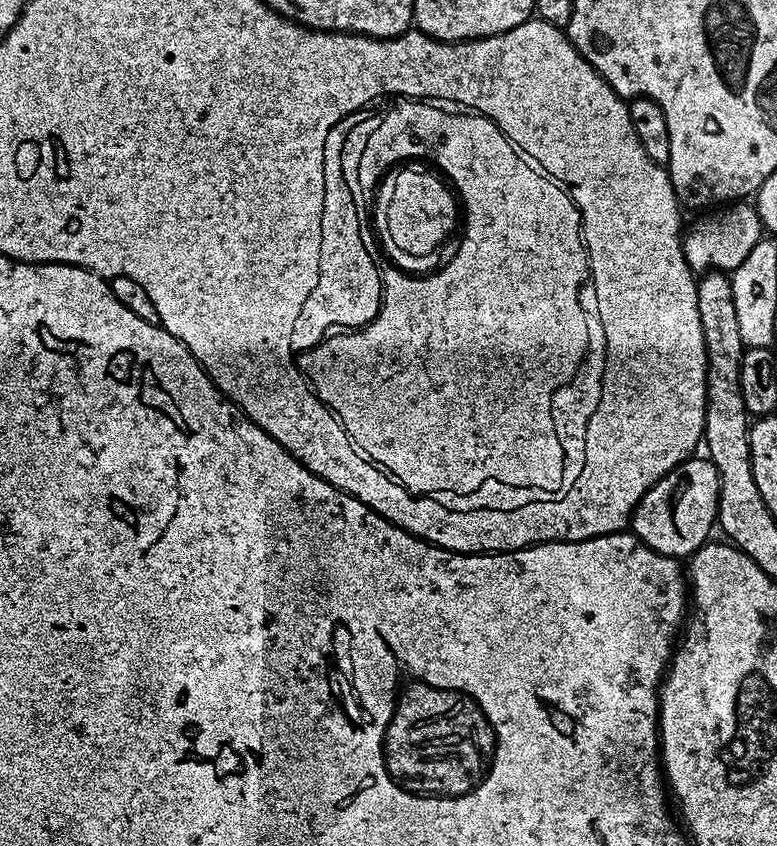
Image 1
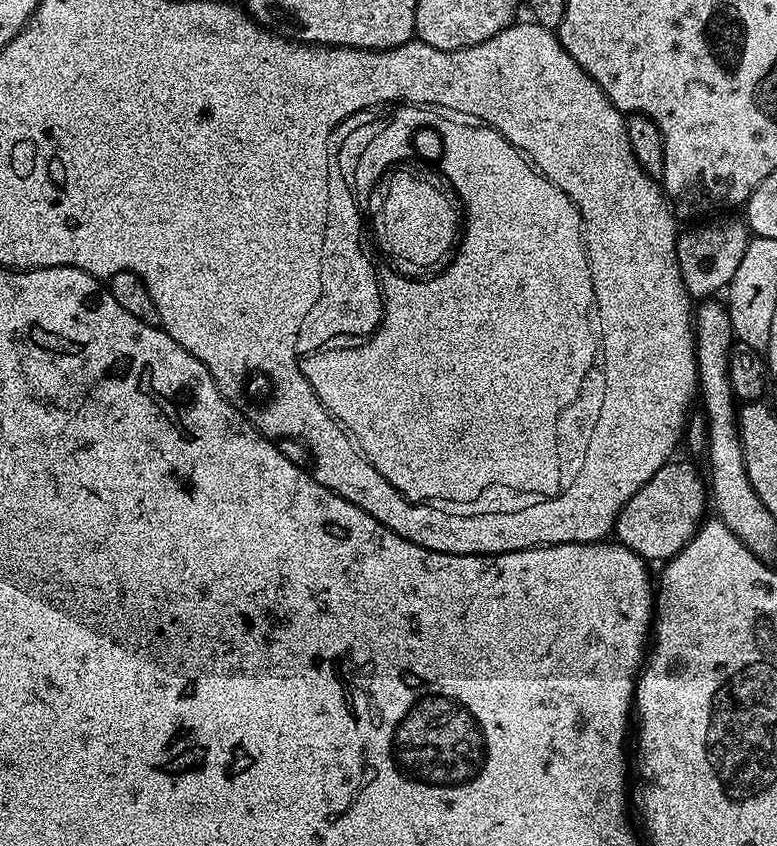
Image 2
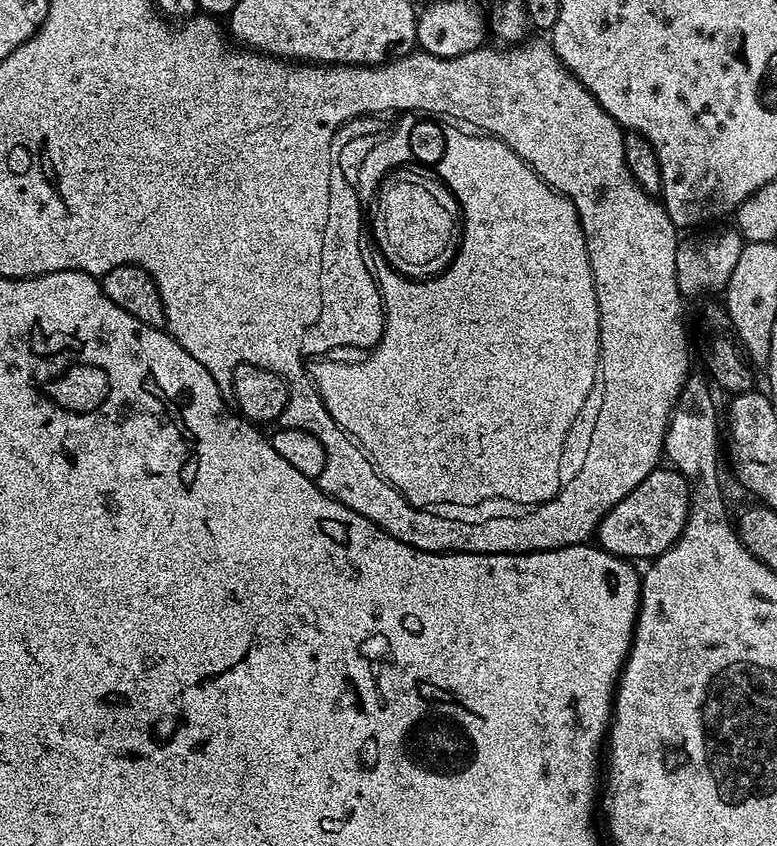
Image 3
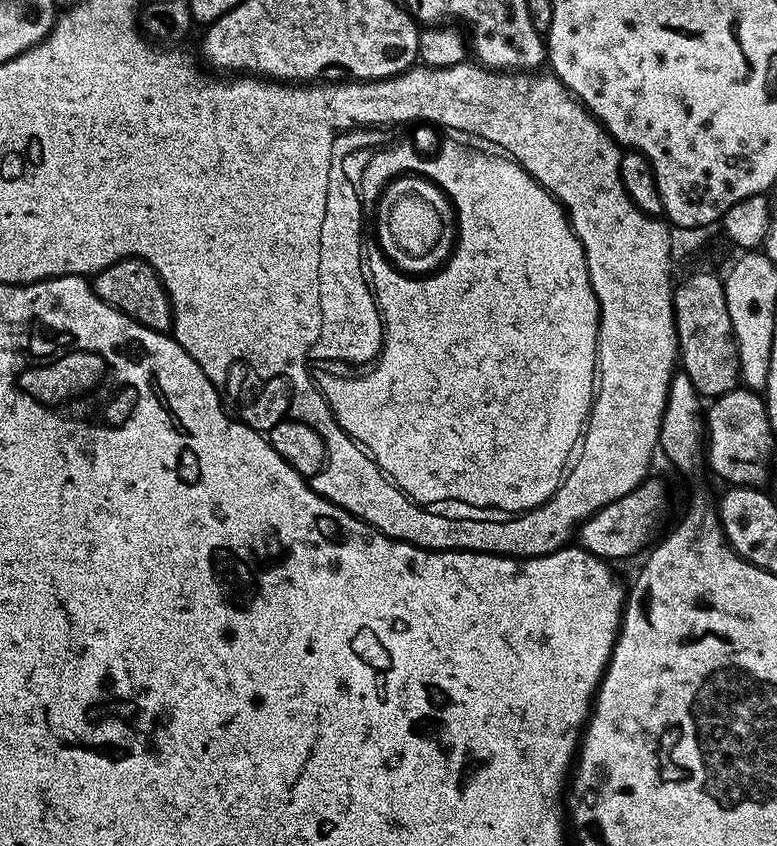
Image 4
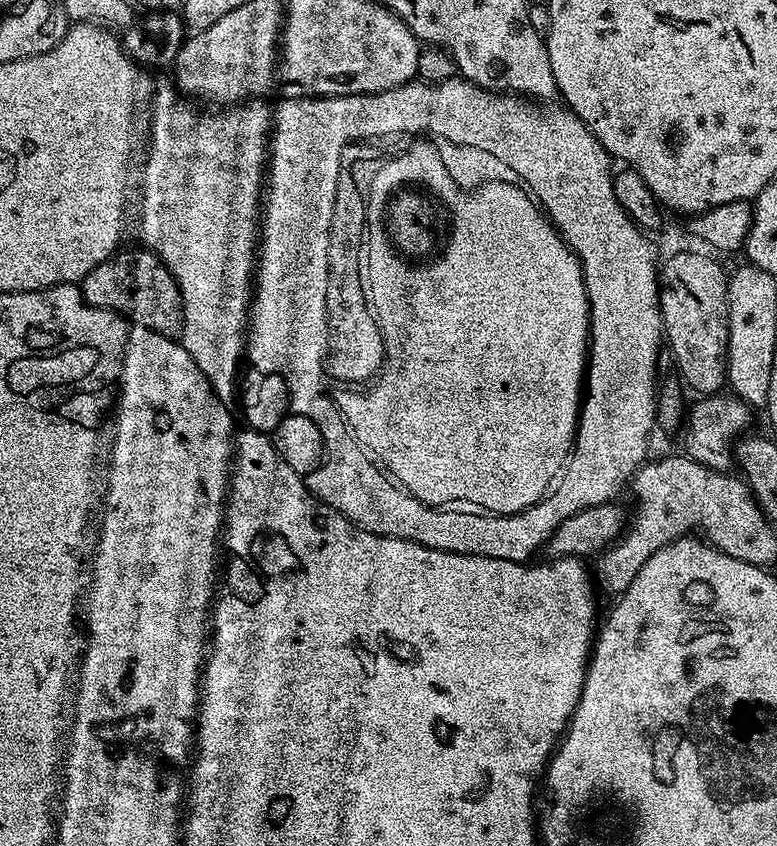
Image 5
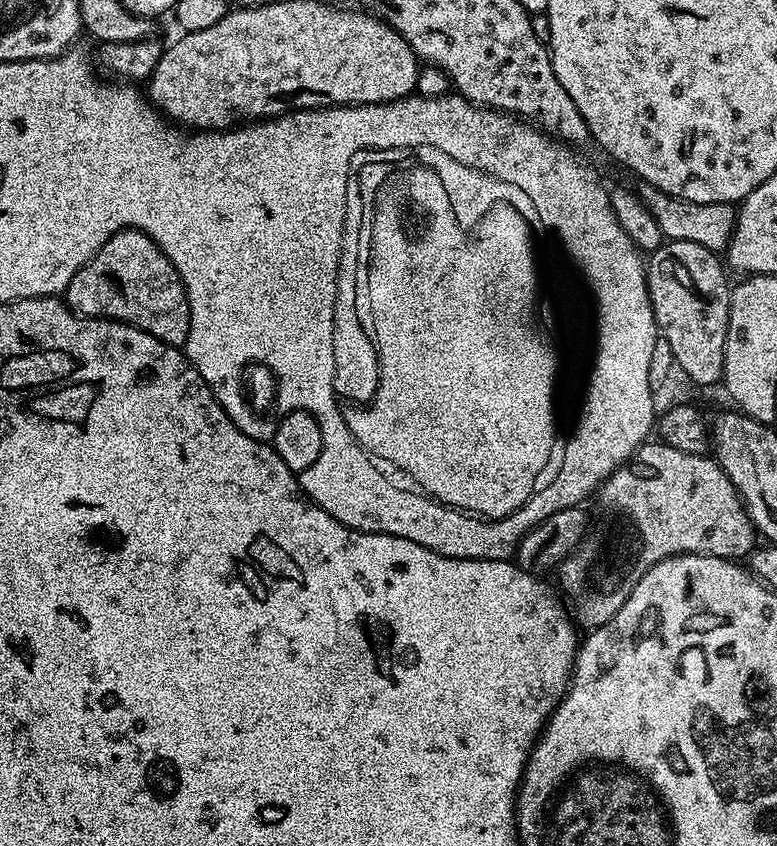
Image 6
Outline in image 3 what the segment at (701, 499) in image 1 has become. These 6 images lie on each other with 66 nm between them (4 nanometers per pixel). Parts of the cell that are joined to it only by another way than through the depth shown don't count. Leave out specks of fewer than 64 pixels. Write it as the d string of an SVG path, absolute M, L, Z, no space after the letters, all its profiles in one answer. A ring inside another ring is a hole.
M658 466L600 519L594 533L595 543L605 552L629 562L651 561L674 546L684 532L689 507L690 489L686 477L671 466Z

